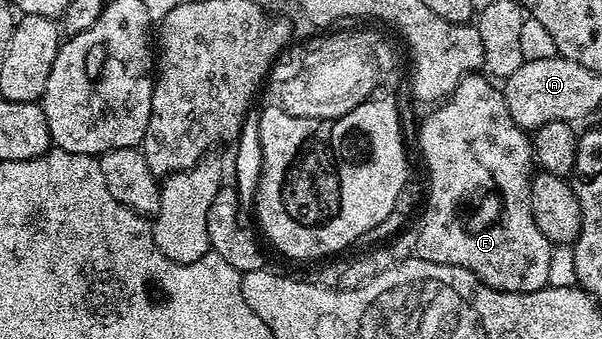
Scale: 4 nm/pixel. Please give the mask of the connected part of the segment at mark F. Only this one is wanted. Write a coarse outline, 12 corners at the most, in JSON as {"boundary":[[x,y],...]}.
{"boundary":[[464,76],[420,124],[415,255],[549,287],[534,144]]}

